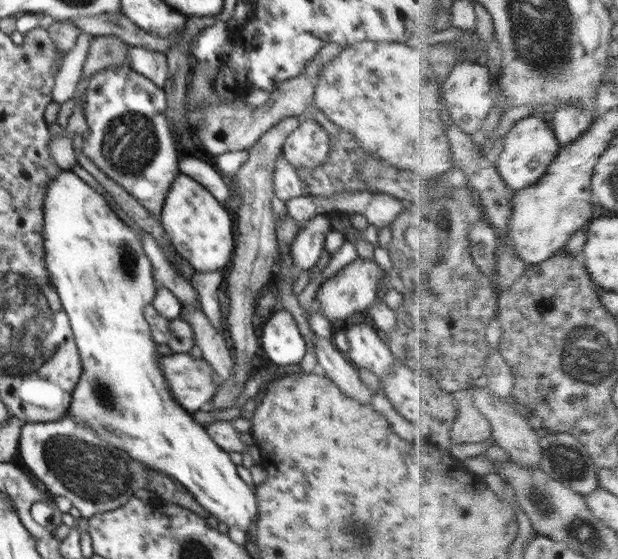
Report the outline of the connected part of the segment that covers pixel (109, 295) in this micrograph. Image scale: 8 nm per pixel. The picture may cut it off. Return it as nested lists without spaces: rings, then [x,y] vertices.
[[[62,170],[54,181],[48,185],[46,189],[46,197],[43,201],[43,237],[45,242],[45,264],[49,273],[49,278],[59,295],[64,311],[69,317],[71,323],[71,329],[75,342],[77,343],[77,350],[81,355],[81,366],[83,367],[80,379],[72,392],[72,401],[70,409],[67,415],[69,418],[75,419],[77,422],[88,426],[91,430],[97,433],[103,440],[106,440],[108,444],[114,445],[115,448],[127,451],[130,457],[133,457],[136,461],[139,461],[142,465],[151,467],[152,470],[158,472],[166,472],[169,476],[176,478],[187,491],[190,492],[194,499],[198,502],[198,505],[208,511],[212,517],[216,517],[218,521],[225,523],[228,528],[236,526],[240,530],[248,532],[252,521],[256,519],[259,514],[257,508],[257,499],[255,496],[255,490],[250,489],[248,485],[237,472],[237,465],[230,459],[229,453],[222,450],[213,440],[210,435],[206,432],[205,426],[196,422],[193,418],[193,413],[186,411],[179,403],[173,398],[173,394],[170,391],[168,382],[165,381],[163,371],[161,371],[161,357],[156,352],[156,343],[150,334],[150,326],[145,318],[145,307],[152,304],[152,300],[156,295],[156,289],[154,286],[153,279],[153,265],[148,259],[146,253],[144,253],[143,242],[130,228],[127,226],[120,217],[118,217],[108,206],[108,202],[102,195],[98,195],[90,185],[86,185],[78,175],[72,170]]]

